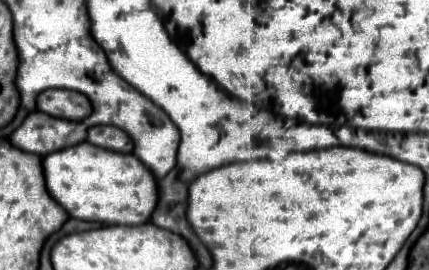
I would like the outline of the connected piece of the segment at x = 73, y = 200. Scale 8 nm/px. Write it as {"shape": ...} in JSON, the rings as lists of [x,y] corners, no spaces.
{"shape":[[[80,143],[62,151],[54,151],[44,157],[44,177],[50,195],[70,213],[74,219],[82,221],[100,221],[106,225],[142,225],[150,219],[154,203],[158,203],[158,183],[150,169],[138,161],[134,153],[116,153],[90,143]]]}

